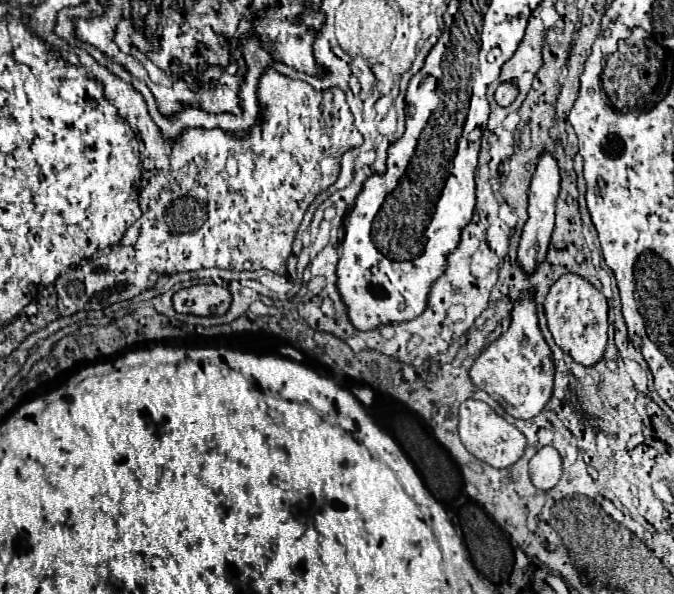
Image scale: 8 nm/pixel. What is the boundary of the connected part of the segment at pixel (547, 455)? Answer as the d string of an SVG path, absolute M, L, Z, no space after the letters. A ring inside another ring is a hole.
M544 446L530 460L532 484L540 490L550 490L562 476L562 458L552 446Z

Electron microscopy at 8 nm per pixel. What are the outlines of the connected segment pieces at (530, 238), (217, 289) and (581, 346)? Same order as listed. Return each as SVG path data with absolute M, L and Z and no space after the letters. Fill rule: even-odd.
M542 152L538 156L536 172L530 182L530 192L528 192L528 220L524 224L522 236L520 236L520 248L518 248L518 260L520 266L530 274L546 256L550 236L554 230L554 202L560 192L560 172L558 172L558 162L550 152Z
M202 284L182 288L172 296L174 310L182 314L196 314L196 316L214 316L226 314L230 308L232 296L226 288L216 284Z
M564 274L560 276L546 300L544 300L544 312L548 318L548 326L550 332L556 340L556 344L568 352L578 364L582 366L592 366L596 364L606 348L606 340L608 340L608 304L606 304L606 296L596 290L588 280L584 280L578 274Z

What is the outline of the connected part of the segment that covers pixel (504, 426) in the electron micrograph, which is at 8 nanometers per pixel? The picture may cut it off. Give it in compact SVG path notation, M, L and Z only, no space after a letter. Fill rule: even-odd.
M466 400L460 404L460 440L468 452L472 452L478 460L494 466L494 468L508 468L524 456L526 436L502 416L498 416L486 402L480 400Z

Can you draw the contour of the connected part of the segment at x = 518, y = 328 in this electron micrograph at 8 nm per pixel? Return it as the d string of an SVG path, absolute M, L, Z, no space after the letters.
M522 290L510 312L508 332L502 332L482 354L476 358L470 376L474 384L488 392L510 416L536 416L544 410L552 396L554 386L554 360L552 352L538 328L538 314L534 290Z

